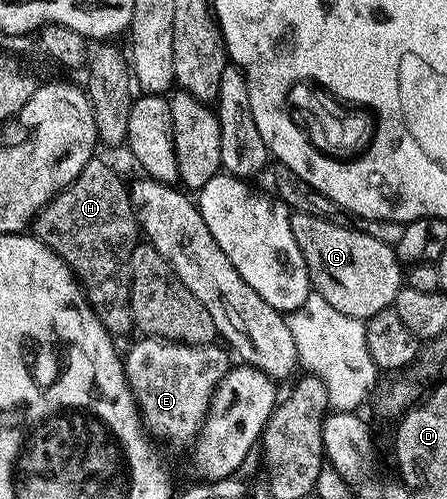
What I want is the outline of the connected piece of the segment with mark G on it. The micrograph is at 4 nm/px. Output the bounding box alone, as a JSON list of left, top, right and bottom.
[289,213,403,320]

